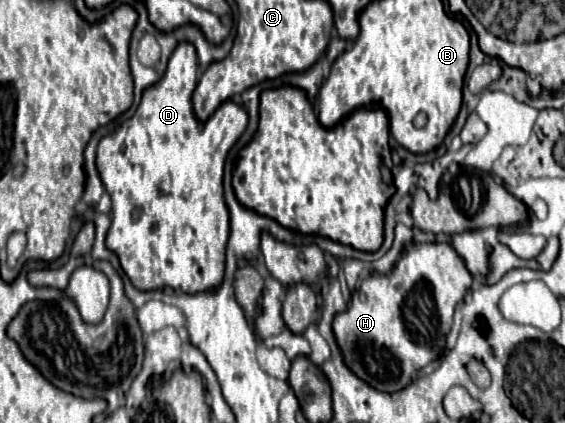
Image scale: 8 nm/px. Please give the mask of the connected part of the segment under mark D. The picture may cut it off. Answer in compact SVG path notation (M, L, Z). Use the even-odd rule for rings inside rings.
M180 41L162 79L142 93L136 113L98 143L96 167L104 189L112 197L112 225L106 235L106 247L118 255L124 273L134 287L142 287L142 291L180 287L186 293L198 293L218 287L224 275L224 247L230 229L230 211L224 201L222 173L230 147L248 125L248 113L242 105L226 101L216 113L200 123L192 111L196 71L198 55L194 45Z

